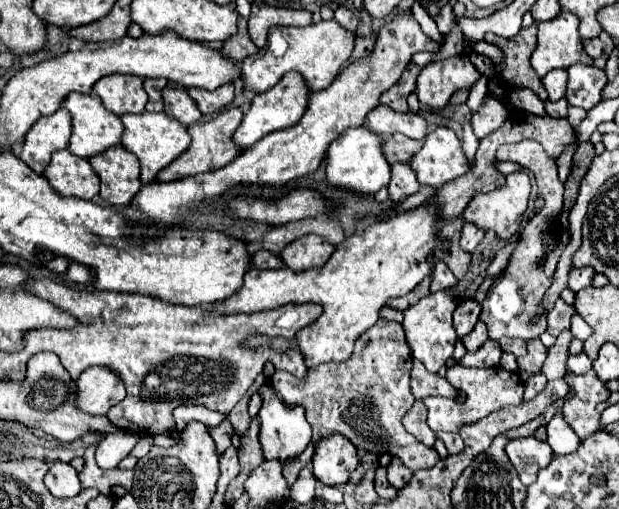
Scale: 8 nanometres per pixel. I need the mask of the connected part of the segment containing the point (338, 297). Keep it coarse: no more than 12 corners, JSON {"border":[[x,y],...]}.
{"border":[[437,206],[371,224],[317,270],[249,268],[227,316],[319,304],[291,340],[345,362],[387,300],[431,274]]}

